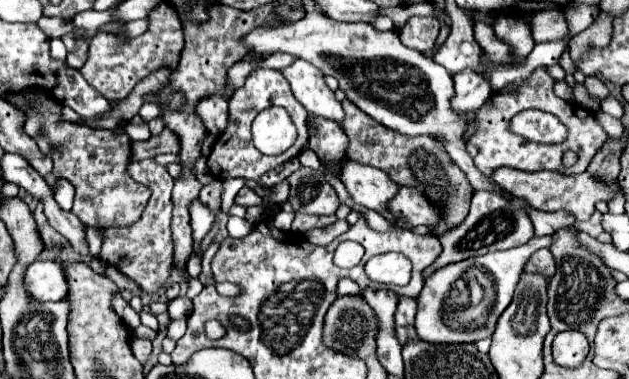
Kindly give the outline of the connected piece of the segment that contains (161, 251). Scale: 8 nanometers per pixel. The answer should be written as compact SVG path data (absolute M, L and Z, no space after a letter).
M154 158L138 160L128 166L128 174L148 186L152 190L150 202L142 212L142 218L134 222L134 226L124 228L106 228L104 230L104 244L102 244L102 260L108 264L116 264L128 278L132 278L144 292L158 292L170 276L172 270L172 234L170 234L170 220L172 220L172 186L174 178L168 174L166 166L158 164Z

